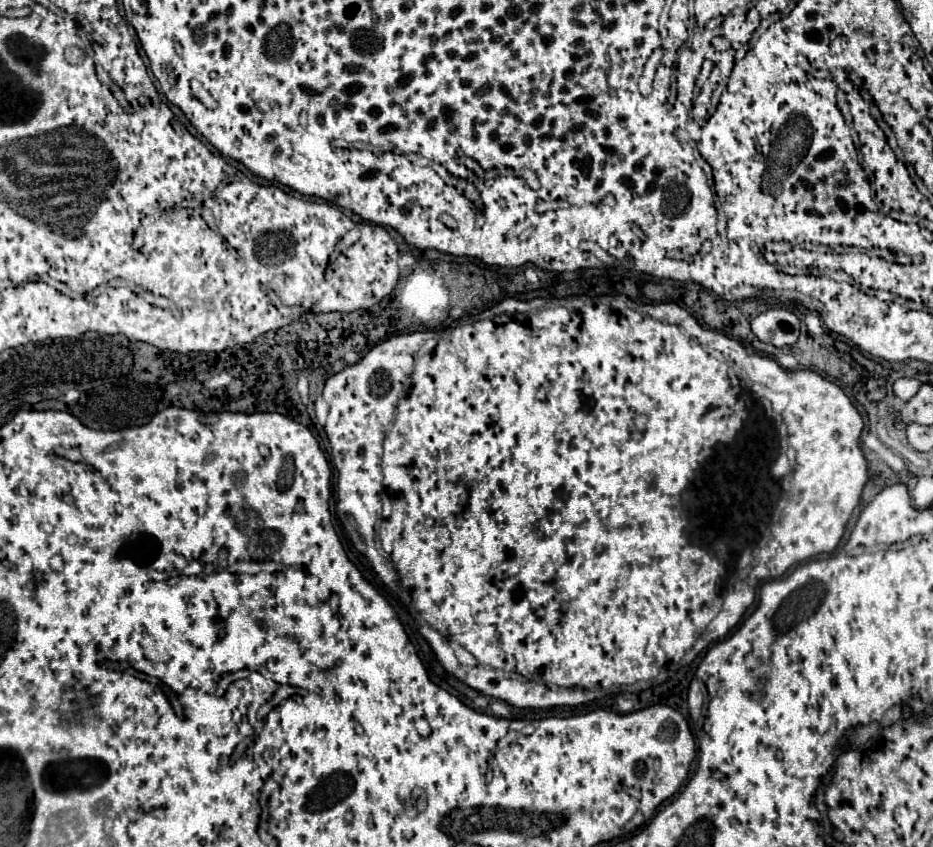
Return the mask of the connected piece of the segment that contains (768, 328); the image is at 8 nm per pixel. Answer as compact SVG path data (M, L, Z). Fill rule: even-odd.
M768 309L752 319L750 329L760 341L774 347L784 347L796 343L800 335L800 321L786 309Z

